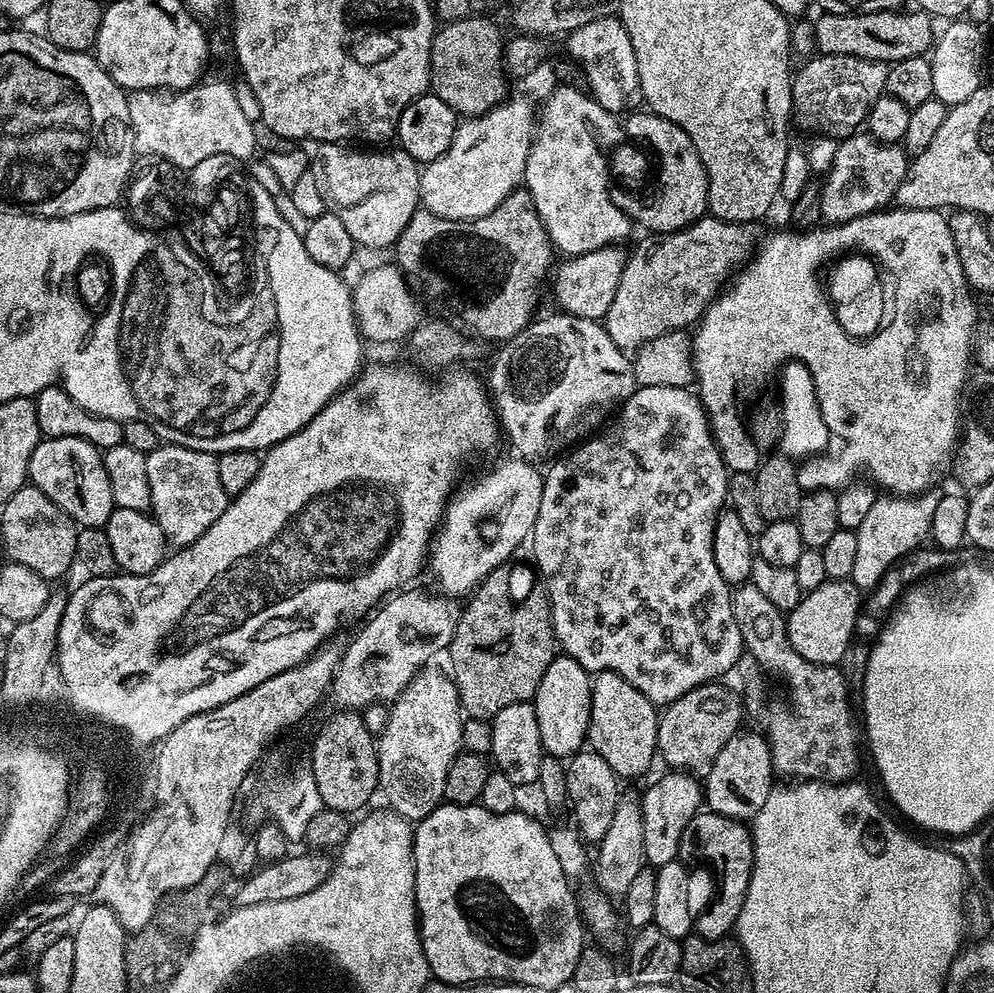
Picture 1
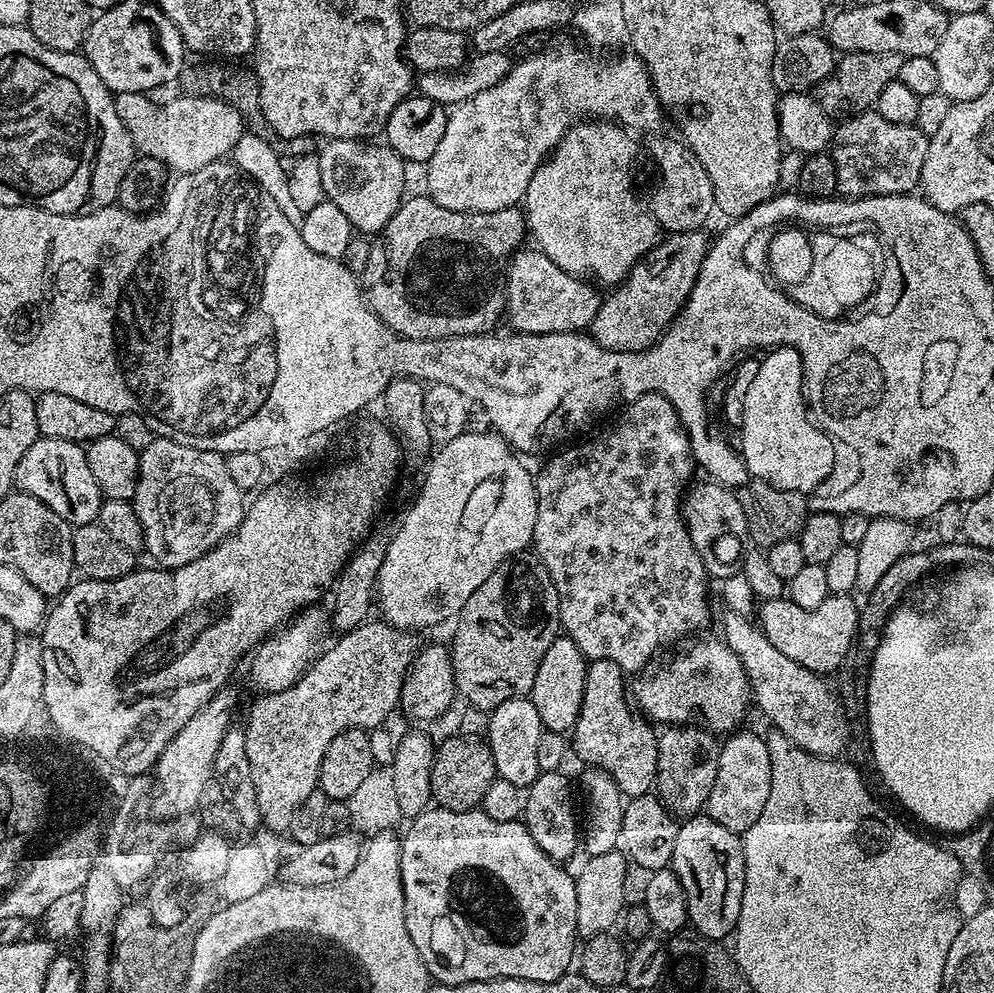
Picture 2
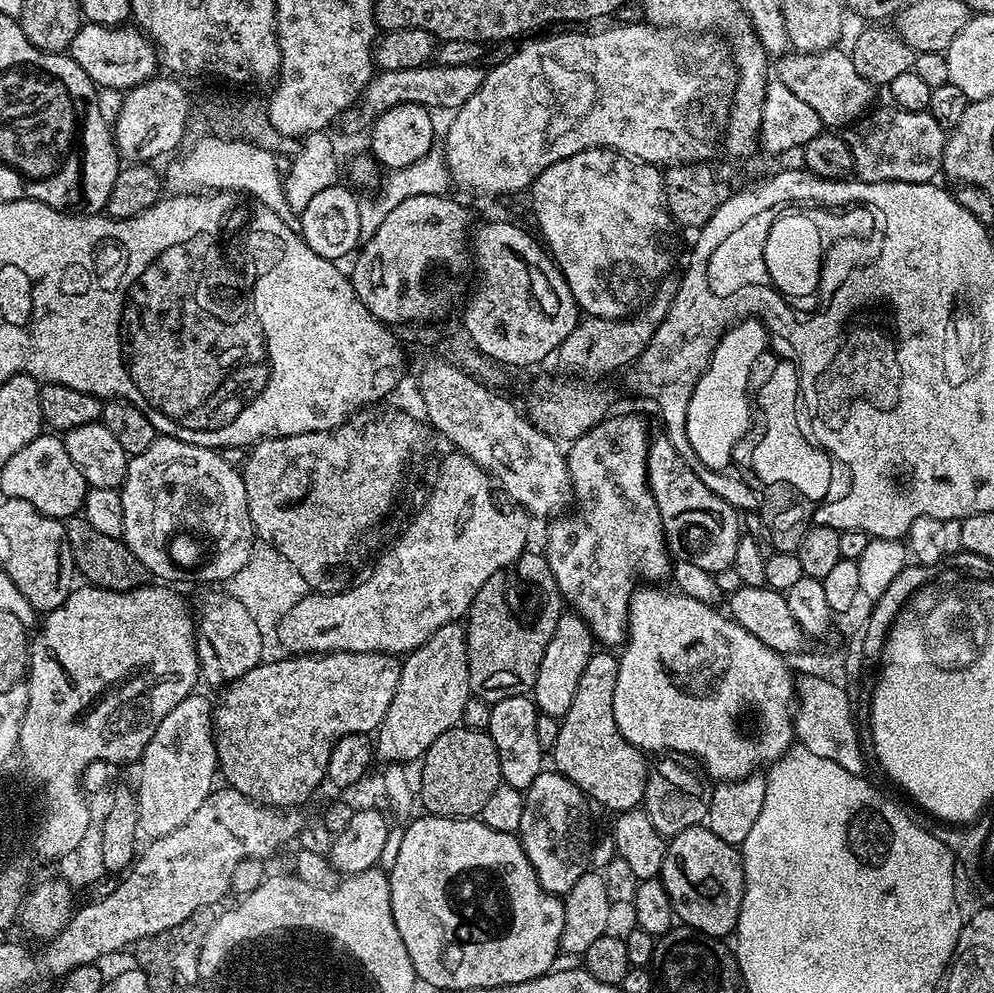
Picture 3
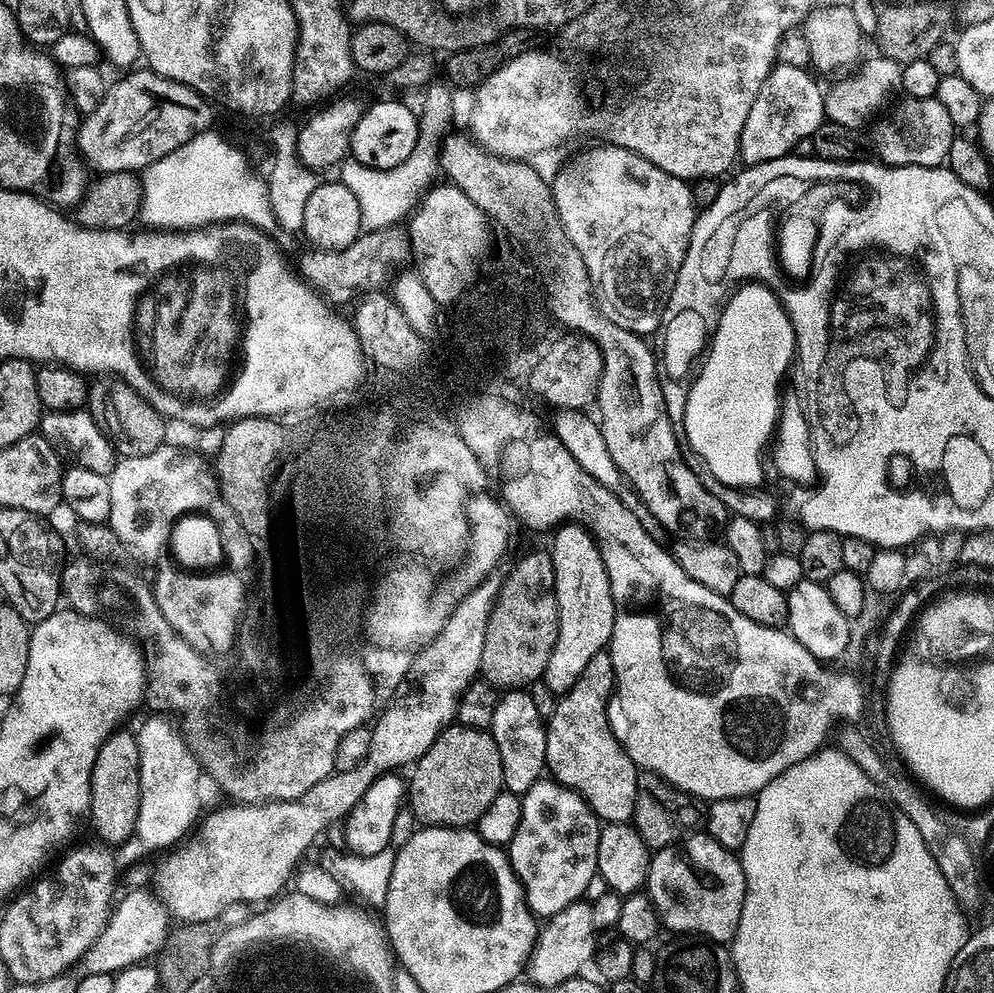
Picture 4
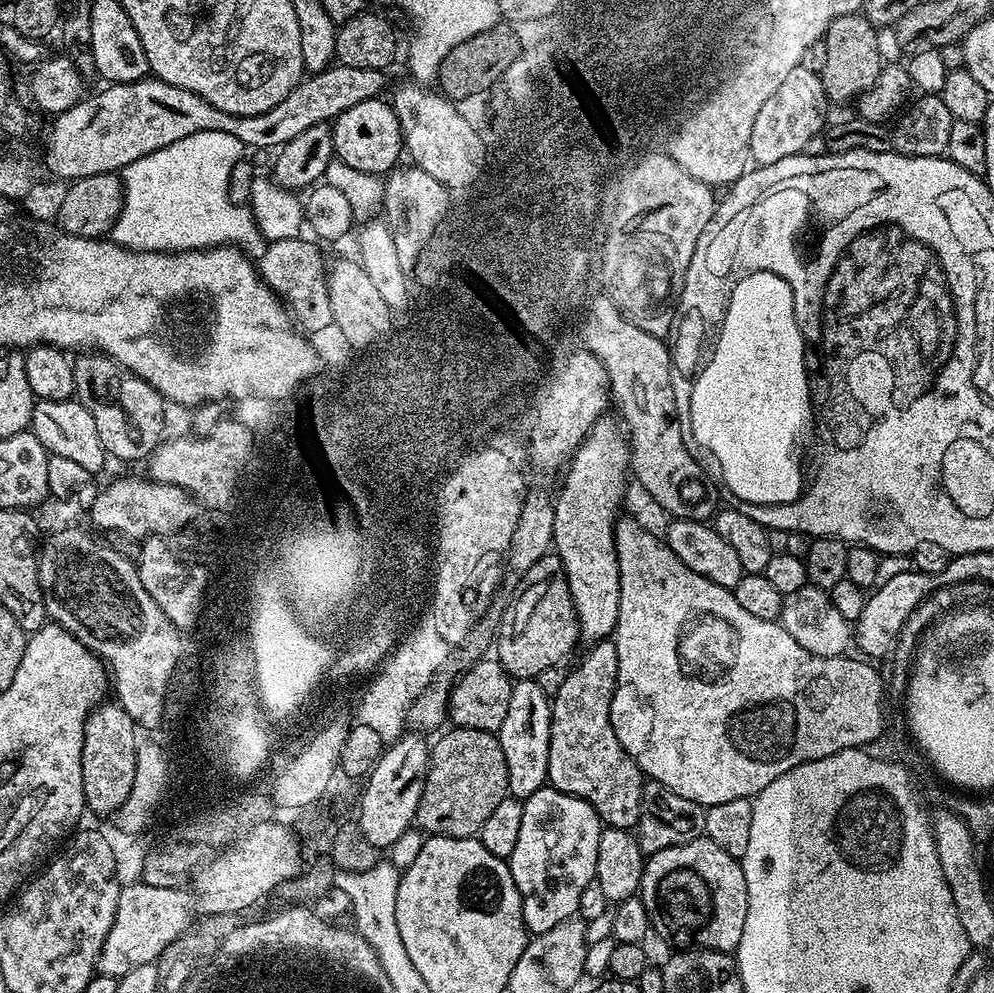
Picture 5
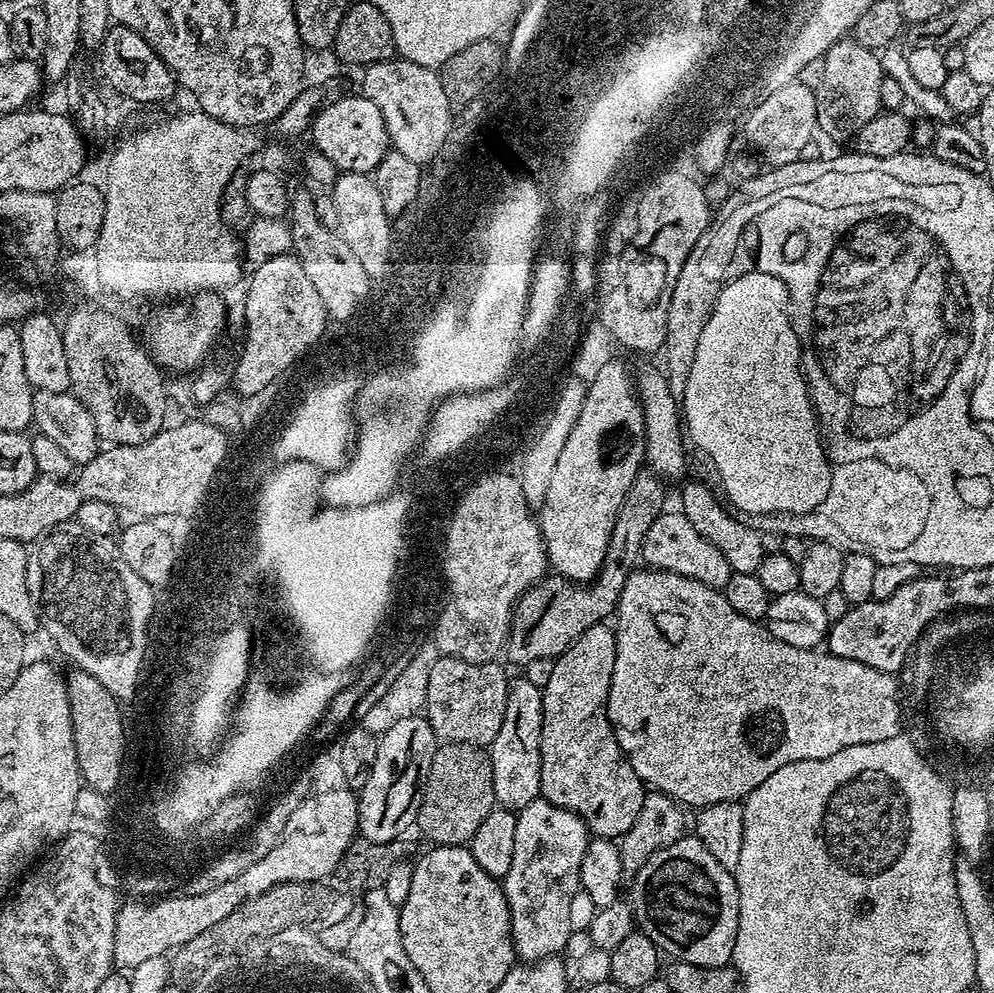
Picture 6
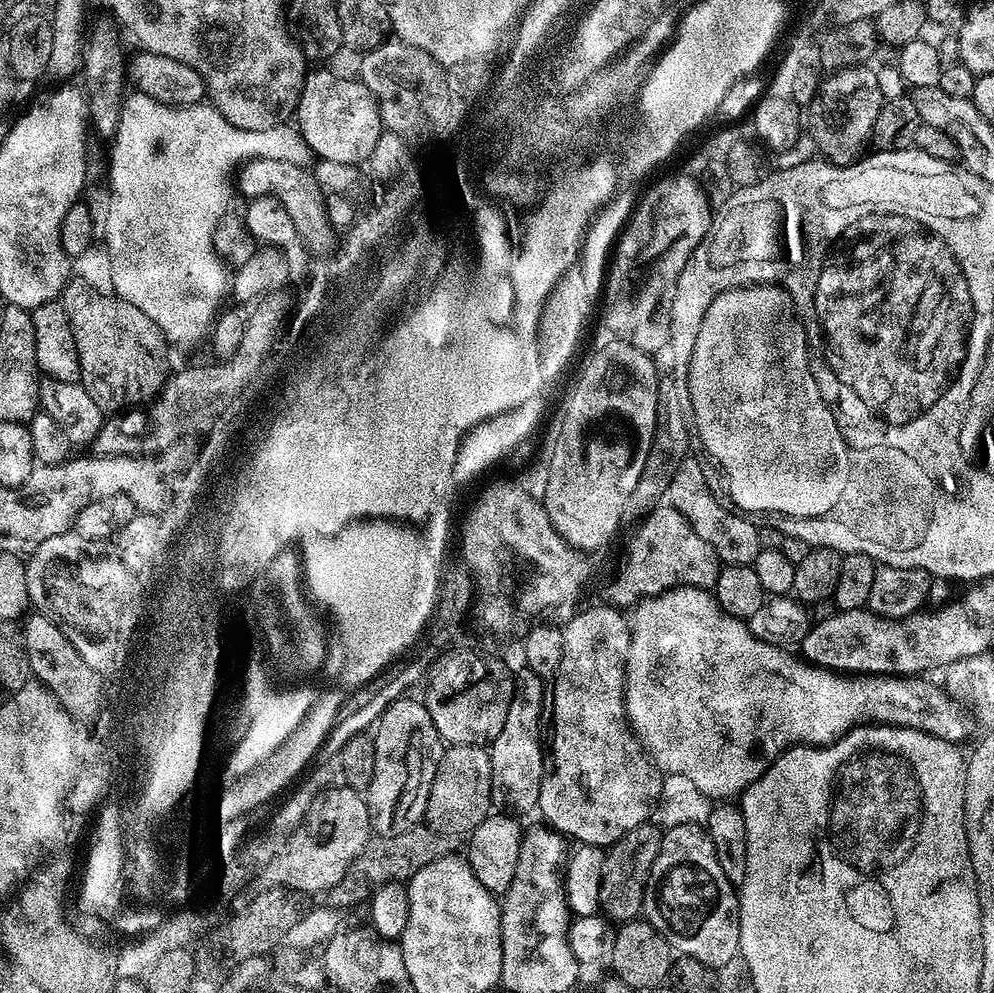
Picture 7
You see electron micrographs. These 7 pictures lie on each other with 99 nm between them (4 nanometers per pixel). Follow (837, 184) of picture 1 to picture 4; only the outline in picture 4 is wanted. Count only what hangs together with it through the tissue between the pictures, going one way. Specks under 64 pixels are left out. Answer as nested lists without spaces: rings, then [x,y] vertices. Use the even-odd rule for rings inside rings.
[[[935,97],[930,99],[905,99],[887,118],[880,119],[870,138],[879,161],[888,167],[918,165],[927,168],[941,167],[948,157],[950,146],[956,139],[956,129],[950,114]]]

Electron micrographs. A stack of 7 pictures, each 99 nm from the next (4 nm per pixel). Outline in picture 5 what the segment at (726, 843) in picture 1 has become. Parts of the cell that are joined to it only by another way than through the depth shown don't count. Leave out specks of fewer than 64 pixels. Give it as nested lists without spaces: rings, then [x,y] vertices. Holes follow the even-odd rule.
[[[707,838],[691,840],[666,850],[651,853],[644,861],[644,873],[640,883],[639,898],[646,906],[648,923],[653,933],[664,932],[676,946],[709,948],[719,952],[735,953],[742,938],[742,926],[746,926],[746,878],[737,857],[726,854],[722,846]]]

